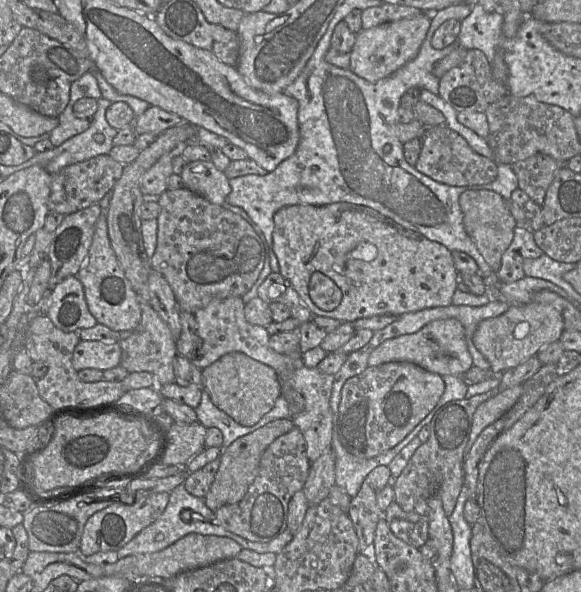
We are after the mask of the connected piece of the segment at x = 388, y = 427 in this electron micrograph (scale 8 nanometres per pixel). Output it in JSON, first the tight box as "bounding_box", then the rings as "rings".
{"bounding_box":[335,362,445,458],"rings":[[[410,362],[368,366],[345,381],[335,431],[352,455],[373,458],[401,442],[437,405],[445,390],[441,375]]]}

